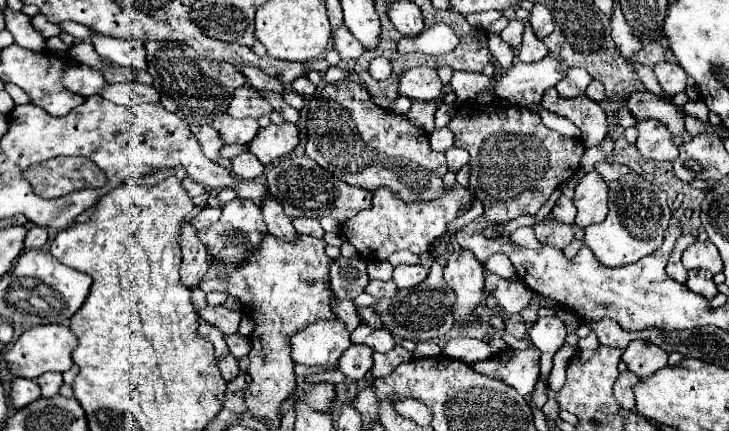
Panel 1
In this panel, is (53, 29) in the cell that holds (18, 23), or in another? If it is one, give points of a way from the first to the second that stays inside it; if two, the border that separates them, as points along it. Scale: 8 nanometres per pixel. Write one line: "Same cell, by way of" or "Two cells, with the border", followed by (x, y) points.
Two cells, with the border (31, 17), (33, 28), (46, 39)

